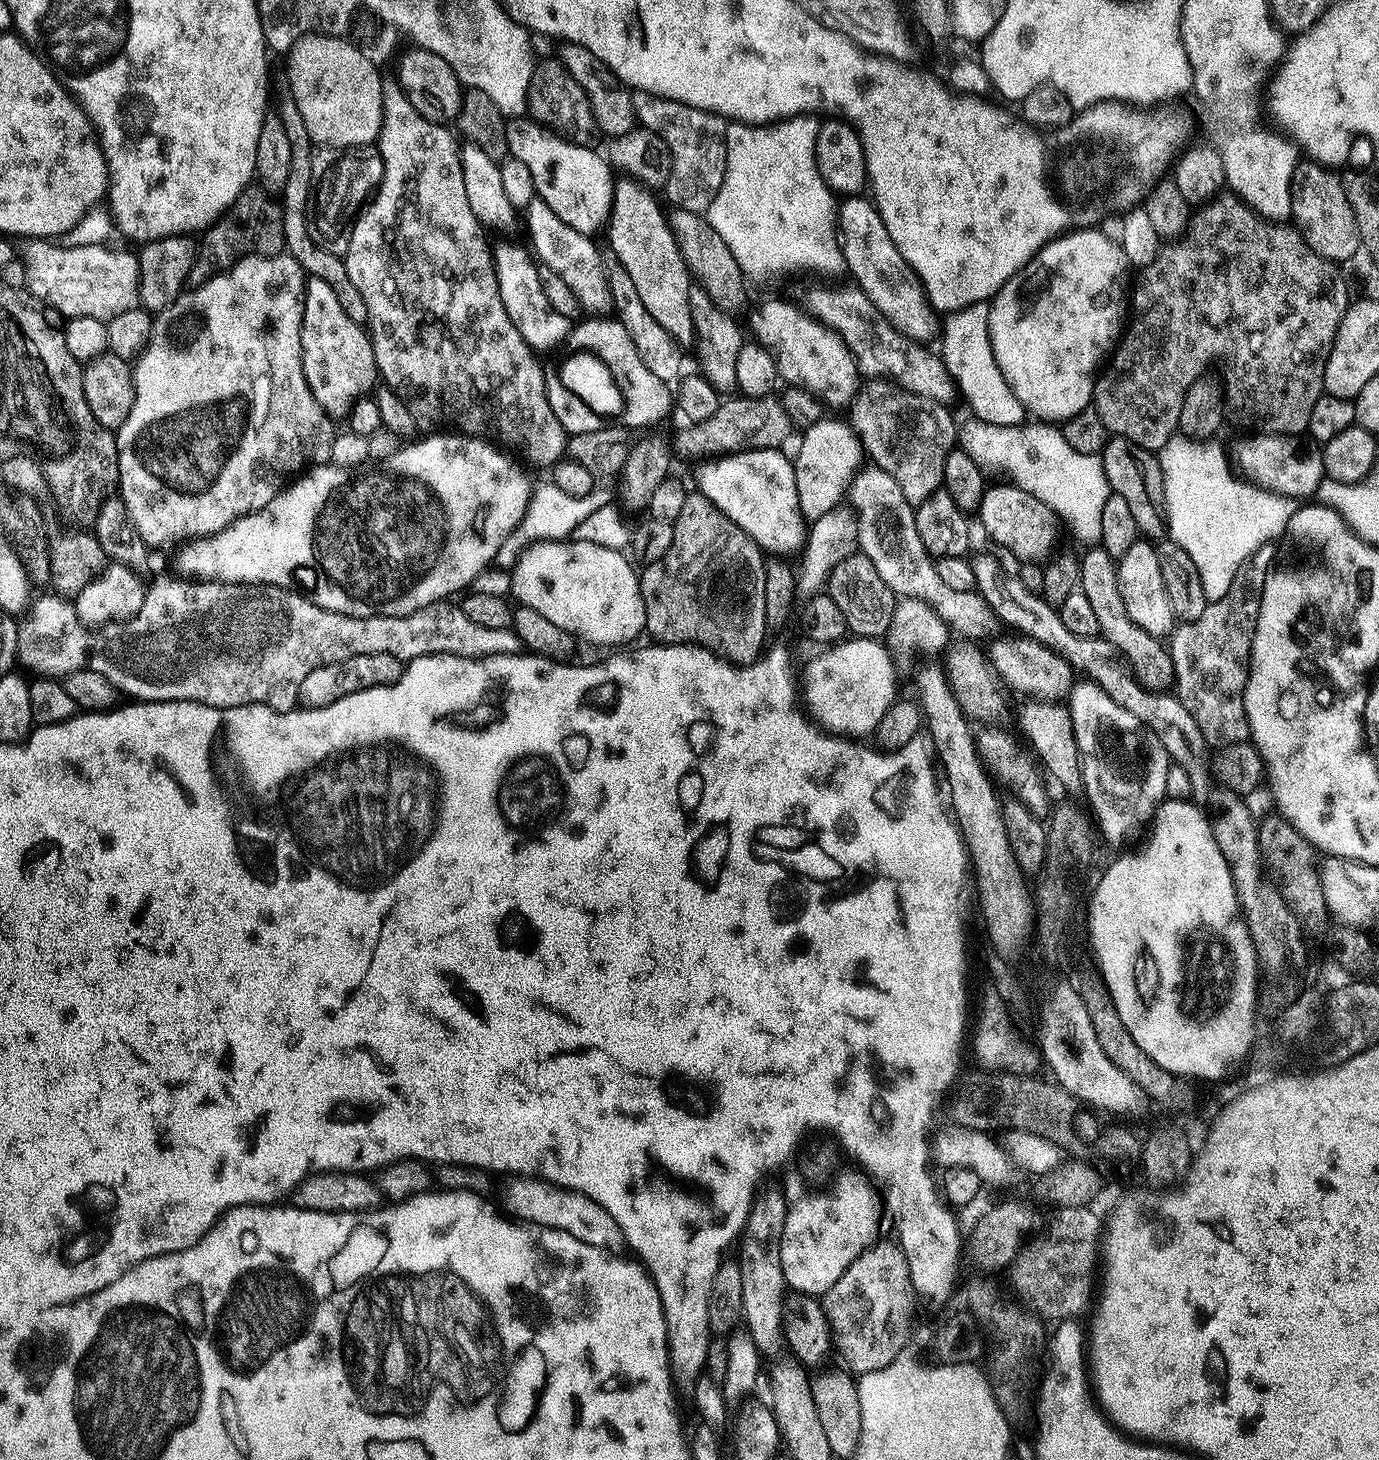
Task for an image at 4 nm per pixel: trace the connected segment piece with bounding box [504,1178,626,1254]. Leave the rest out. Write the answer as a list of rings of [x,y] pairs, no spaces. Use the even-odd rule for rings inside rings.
[[[512,1178],[508,1184],[508,1193],[504,1196],[504,1204],[508,1207],[507,1215],[520,1222],[546,1226],[554,1230],[562,1230],[566,1234],[574,1234],[578,1242],[586,1242],[586,1246],[598,1246],[598,1250],[606,1250],[613,1254],[625,1251],[622,1226],[581,1192],[571,1192],[568,1188],[557,1188],[539,1178]]]

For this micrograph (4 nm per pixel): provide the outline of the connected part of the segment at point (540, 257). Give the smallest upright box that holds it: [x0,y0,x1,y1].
[526,198,611,313]

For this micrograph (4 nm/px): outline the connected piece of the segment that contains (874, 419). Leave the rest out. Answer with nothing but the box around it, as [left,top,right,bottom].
[848,378,958,505]

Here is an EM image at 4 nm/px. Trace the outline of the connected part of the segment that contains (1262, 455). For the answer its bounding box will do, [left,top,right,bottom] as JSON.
[1236,434,1326,498]

